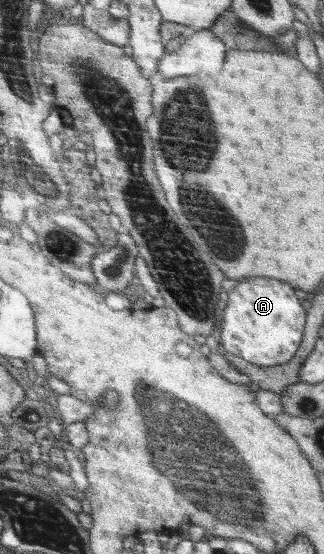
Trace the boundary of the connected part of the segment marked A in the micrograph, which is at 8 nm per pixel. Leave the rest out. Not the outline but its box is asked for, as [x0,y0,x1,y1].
[219,277,305,367]

